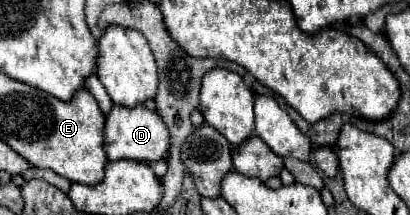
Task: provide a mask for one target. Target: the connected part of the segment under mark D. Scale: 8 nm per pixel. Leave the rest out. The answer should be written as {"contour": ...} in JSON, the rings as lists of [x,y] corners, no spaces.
{"contour":[[[112,105],[112,109],[106,113],[104,121],[104,151],[108,161],[118,159],[134,159],[134,161],[156,161],[164,159],[168,155],[168,129],[162,123],[160,115],[146,105],[136,107],[122,107]]]}

